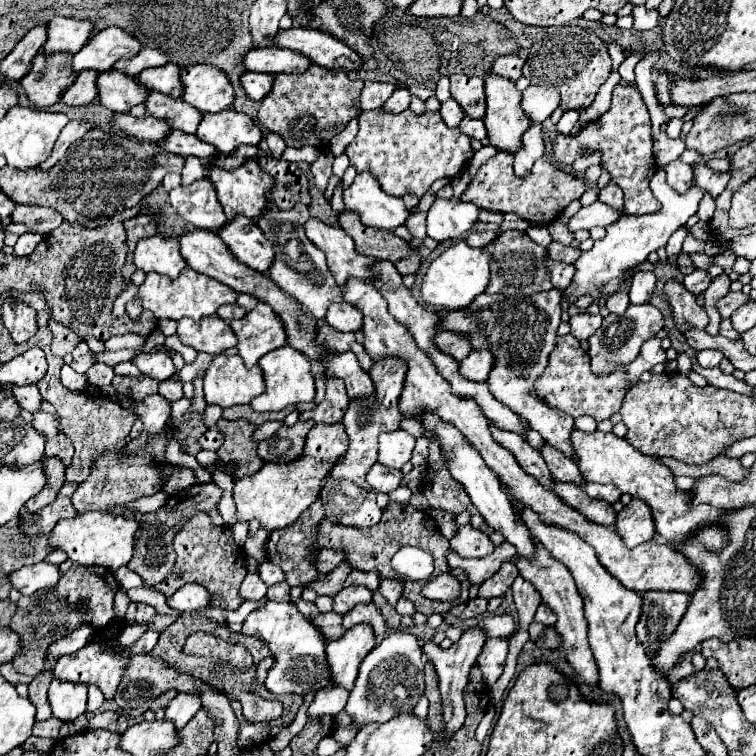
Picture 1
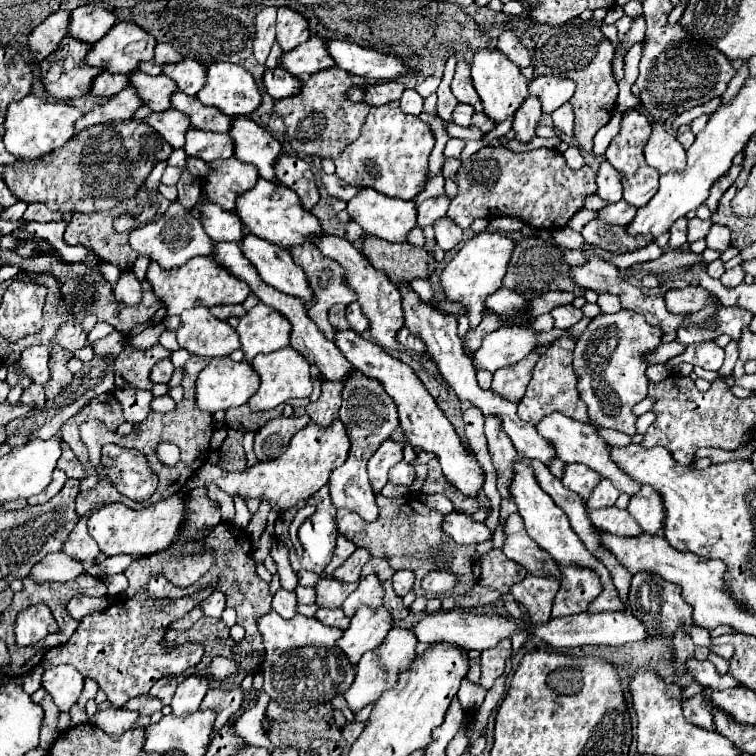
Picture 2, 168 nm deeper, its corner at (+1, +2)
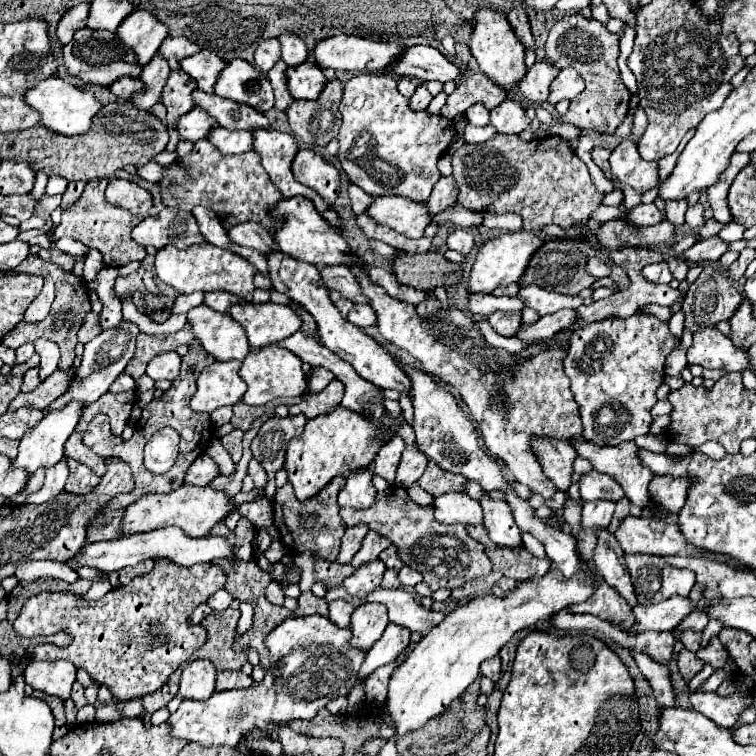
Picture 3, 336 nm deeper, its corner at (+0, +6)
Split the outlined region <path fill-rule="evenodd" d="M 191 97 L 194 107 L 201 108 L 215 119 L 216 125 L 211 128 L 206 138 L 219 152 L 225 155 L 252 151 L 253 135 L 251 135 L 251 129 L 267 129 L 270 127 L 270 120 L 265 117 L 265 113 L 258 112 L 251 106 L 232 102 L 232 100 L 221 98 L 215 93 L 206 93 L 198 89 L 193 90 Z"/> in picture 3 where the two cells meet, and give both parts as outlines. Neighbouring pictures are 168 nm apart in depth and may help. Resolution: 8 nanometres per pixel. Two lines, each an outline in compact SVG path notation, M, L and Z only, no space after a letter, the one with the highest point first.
M193 90L191 93L194 107L201 108L215 119L216 125L227 130L249 130L267 129L270 127L270 120L265 117L265 113L258 112L251 108L232 102L227 98L221 98L215 93L206 93L201 90Z
M215 125L206 138L225 155L250 152L253 147L253 135L251 131L244 129L227 130L227 128Z

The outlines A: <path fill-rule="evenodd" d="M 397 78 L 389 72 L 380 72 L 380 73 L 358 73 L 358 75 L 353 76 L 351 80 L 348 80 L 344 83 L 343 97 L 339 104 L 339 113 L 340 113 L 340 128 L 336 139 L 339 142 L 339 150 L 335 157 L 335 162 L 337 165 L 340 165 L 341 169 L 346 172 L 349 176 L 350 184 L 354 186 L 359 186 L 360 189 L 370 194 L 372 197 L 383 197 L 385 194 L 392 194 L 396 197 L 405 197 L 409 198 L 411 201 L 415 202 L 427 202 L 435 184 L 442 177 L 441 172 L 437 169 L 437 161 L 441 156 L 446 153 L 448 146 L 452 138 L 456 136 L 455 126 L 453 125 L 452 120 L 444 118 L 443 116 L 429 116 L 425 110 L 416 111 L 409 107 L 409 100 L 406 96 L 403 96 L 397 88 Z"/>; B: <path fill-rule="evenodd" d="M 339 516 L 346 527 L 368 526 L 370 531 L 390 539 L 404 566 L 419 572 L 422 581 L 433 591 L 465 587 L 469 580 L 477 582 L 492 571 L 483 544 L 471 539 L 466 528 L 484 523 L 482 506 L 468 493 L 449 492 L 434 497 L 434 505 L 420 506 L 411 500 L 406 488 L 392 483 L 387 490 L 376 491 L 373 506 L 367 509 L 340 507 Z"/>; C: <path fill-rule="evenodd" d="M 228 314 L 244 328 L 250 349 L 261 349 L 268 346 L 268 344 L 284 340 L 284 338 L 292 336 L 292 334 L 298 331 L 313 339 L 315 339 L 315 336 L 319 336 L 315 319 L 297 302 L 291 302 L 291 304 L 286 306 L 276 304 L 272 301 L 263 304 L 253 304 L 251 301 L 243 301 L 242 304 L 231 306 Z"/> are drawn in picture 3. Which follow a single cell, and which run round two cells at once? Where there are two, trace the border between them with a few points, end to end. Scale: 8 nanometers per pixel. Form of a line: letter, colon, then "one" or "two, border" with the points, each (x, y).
A: one
B: two, border (434, 505), (433, 514), (437, 520), (444, 524), (461, 523), (465, 527)
C: two, border (287, 305), (299, 316), (301, 321), (300, 330)

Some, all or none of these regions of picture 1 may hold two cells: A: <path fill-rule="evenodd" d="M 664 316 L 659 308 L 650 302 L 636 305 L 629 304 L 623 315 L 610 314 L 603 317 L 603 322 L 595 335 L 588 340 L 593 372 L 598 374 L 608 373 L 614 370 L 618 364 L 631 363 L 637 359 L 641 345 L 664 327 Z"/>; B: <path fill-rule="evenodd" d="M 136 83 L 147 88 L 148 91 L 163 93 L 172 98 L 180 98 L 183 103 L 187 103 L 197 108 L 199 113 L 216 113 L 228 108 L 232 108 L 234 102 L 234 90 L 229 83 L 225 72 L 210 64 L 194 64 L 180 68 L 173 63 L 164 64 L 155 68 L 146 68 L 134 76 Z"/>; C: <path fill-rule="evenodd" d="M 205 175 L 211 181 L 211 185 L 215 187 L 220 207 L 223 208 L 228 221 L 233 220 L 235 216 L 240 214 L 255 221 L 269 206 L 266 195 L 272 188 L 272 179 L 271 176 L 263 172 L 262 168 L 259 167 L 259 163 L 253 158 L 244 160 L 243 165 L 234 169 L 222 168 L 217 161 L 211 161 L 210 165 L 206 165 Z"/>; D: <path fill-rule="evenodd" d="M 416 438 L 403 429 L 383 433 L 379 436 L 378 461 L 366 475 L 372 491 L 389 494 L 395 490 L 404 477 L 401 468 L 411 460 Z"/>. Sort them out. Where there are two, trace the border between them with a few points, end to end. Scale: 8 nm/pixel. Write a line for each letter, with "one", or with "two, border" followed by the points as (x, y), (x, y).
A: one
B: two, border (181, 68), (179, 70), (179, 83), (182, 86), (180, 97)
C: one
D: two, border (378, 460), (384, 465), (400, 469)

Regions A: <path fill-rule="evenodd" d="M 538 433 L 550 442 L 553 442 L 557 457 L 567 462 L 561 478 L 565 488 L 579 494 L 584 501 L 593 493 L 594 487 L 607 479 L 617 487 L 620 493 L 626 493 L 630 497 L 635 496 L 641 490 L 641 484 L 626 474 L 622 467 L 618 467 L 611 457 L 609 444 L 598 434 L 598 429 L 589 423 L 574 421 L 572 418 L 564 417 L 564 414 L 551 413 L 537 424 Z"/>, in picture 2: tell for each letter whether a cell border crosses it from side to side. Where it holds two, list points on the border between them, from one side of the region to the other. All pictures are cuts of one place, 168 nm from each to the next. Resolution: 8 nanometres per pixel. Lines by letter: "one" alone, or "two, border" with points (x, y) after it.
A: two, border (568, 464), (577, 462), (587, 465), (603, 478)

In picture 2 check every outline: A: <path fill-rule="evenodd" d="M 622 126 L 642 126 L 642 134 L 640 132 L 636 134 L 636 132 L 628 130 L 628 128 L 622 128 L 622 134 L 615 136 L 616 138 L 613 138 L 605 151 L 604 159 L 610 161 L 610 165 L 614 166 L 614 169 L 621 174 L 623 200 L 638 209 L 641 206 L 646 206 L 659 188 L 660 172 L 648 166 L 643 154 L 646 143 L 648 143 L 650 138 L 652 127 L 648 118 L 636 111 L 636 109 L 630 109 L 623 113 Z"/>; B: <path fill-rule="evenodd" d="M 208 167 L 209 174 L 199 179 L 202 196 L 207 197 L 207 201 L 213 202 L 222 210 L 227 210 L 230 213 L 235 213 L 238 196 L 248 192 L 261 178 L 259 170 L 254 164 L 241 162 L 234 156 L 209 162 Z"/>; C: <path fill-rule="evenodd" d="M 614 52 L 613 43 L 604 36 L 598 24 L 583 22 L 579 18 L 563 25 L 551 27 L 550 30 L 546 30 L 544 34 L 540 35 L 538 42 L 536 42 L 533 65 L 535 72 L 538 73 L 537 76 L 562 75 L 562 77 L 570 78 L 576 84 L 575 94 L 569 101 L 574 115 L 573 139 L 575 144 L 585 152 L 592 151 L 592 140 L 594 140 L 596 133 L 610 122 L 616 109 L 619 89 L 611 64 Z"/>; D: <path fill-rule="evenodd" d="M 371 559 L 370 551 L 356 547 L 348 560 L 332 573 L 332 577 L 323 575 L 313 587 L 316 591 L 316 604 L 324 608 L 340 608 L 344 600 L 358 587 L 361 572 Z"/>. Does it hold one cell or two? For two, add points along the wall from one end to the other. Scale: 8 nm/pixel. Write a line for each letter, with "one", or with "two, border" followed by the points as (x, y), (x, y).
A: one
B: one
C: one
D: two, border (330, 577), (344, 581), (357, 583)

